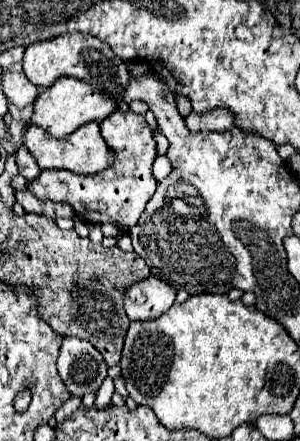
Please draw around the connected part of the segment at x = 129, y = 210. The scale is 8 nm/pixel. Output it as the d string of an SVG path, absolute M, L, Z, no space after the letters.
M116 110L112 116L100 122L102 136L114 152L114 162L100 174L78 176L68 170L42 170L42 174L28 184L28 190L40 200L68 202L78 218L90 224L114 224L120 230L130 230L146 208L146 202L156 190L156 180L152 176L152 162L158 156L152 128L146 124L142 114L132 110Z

